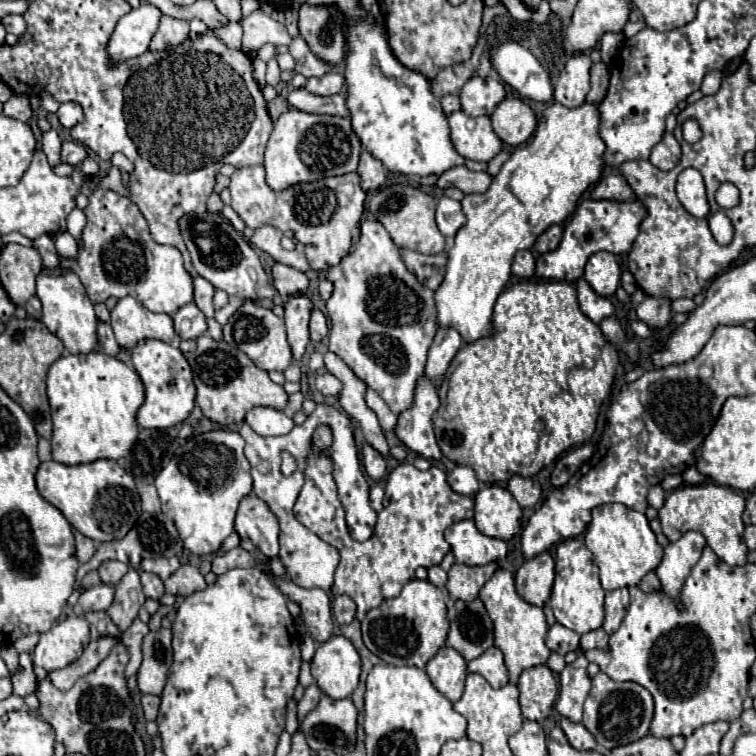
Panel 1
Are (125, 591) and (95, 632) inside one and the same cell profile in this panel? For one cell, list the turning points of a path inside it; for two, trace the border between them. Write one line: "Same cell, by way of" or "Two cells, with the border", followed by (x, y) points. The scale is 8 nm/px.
Two cells, with the border (106, 611), (108, 613), (108, 616), (112, 619), (112, 622), (114, 622), (114, 624), (118, 627), (118, 630), (121, 633)

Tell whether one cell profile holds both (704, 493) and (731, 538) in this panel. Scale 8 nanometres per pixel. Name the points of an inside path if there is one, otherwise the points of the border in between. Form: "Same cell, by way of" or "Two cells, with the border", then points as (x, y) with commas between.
Same cell, by way of (715, 512), (722, 525)

